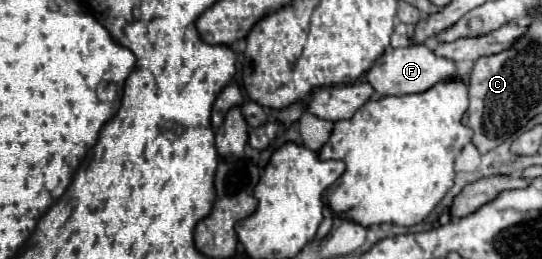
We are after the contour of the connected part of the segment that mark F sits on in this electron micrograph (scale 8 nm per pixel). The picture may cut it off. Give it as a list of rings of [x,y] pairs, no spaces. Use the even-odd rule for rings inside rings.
[[[413,45],[405,49],[393,49],[377,59],[377,63],[367,71],[367,81],[375,87],[379,95],[407,95],[407,93],[423,93],[431,89],[439,81],[459,79],[457,65],[451,59],[435,55],[429,47]]]

